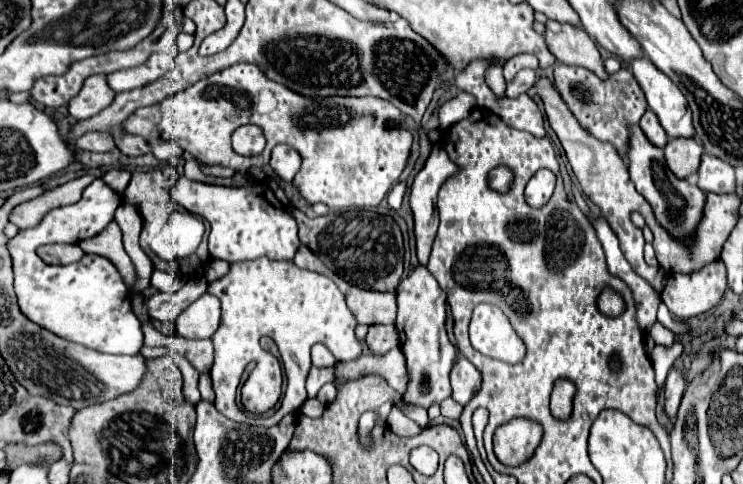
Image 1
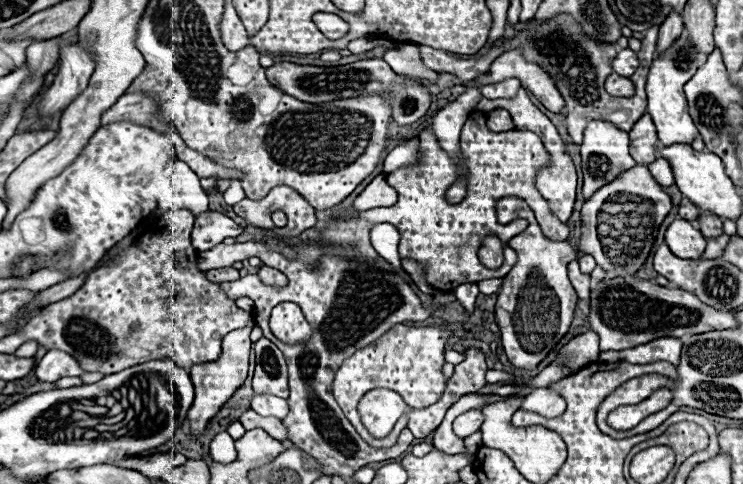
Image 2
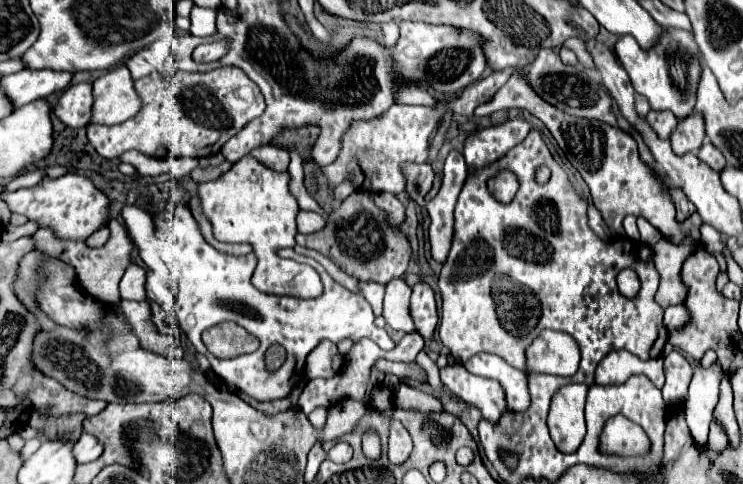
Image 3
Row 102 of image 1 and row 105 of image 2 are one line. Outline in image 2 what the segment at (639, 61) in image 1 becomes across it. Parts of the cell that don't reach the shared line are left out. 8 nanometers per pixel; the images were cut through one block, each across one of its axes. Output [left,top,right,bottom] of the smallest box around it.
[646,34,704,146]

